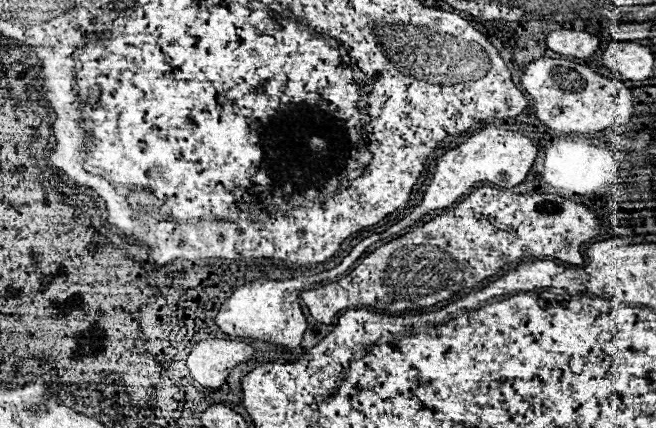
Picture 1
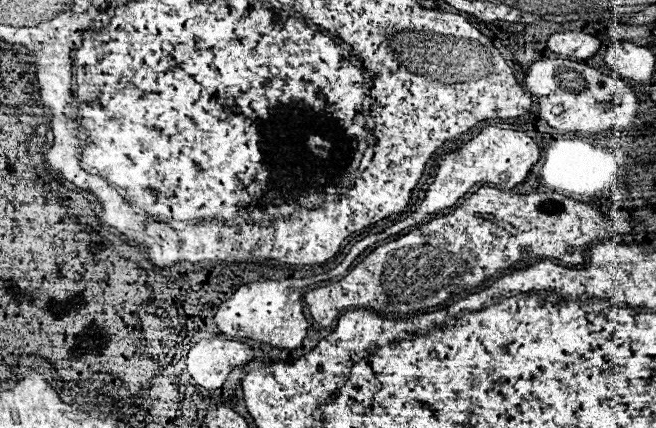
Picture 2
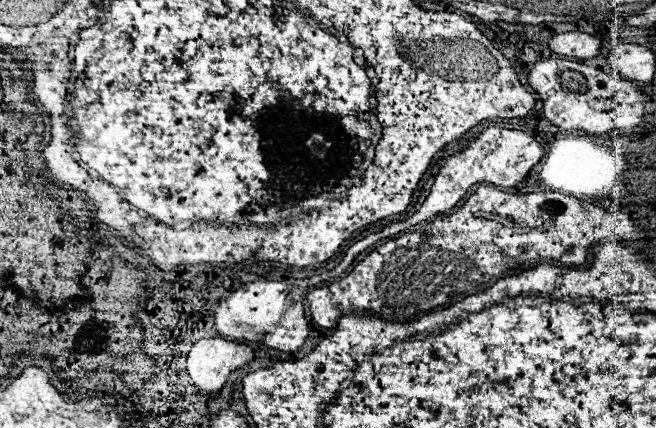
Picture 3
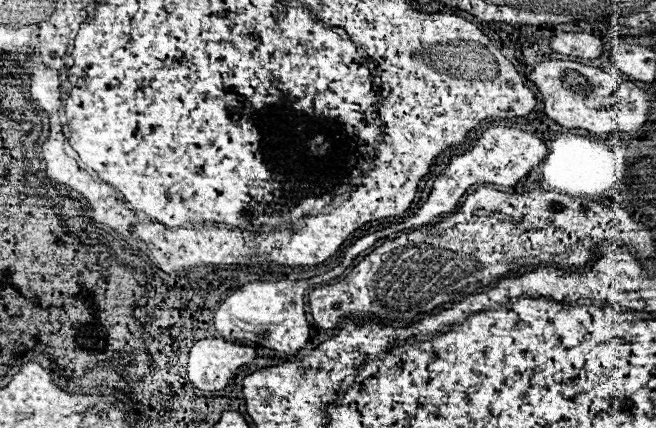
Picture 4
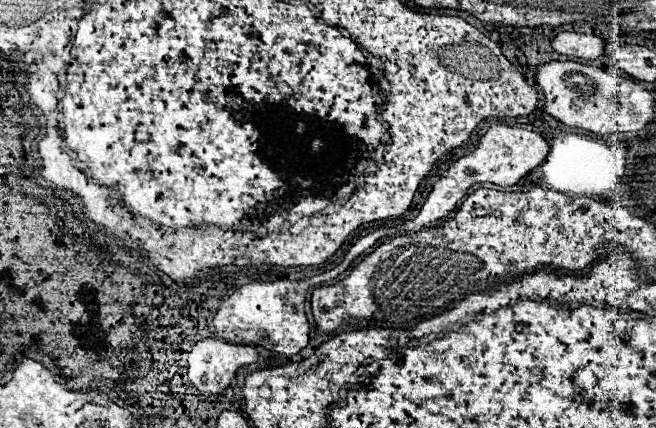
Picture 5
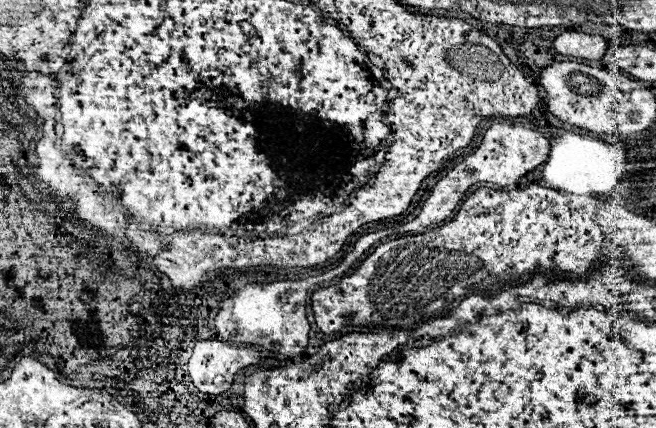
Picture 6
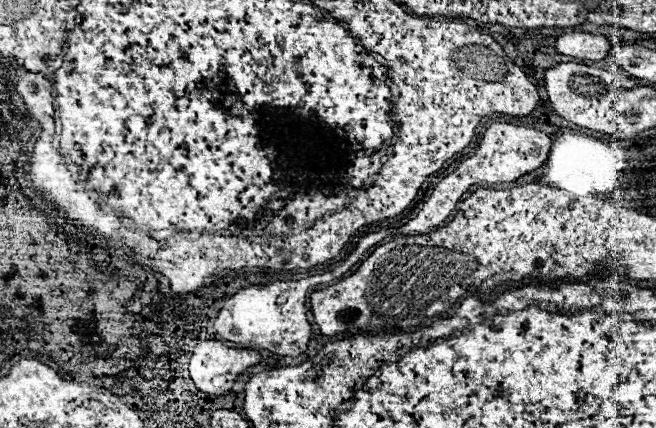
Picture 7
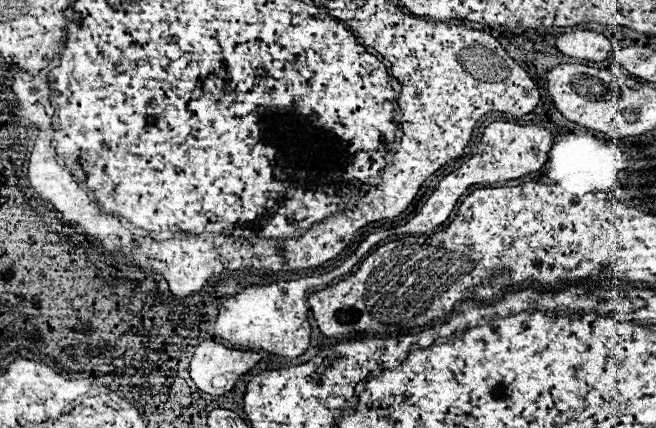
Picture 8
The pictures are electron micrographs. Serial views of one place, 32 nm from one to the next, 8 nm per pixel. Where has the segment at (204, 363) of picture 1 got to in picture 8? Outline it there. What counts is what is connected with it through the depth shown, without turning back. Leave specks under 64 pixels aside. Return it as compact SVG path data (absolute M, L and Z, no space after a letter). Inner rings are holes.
M204 340L198 344L192 362L190 376L194 384L212 396L222 396L234 388L238 378L260 362L258 352L232 350L220 342Z

